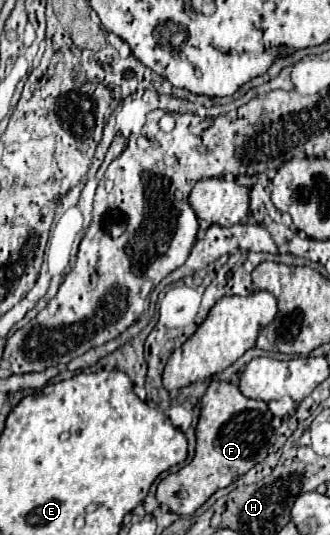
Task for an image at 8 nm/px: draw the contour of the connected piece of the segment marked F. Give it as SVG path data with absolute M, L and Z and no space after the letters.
M213 379L201 399L201 415L197 423L197 447L191 463L175 473L169 473L157 485L157 501L167 505L171 513L191 515L199 509L215 491L231 485L243 477L251 467L267 457L271 445L271 411L267 403L245 397L237 385Z

